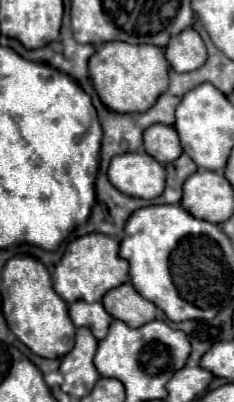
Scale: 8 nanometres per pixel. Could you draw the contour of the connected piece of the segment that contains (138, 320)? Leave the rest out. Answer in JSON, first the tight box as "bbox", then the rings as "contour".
{"bbox":[103,282,157,328],"contour":[[[131,282],[109,290],[103,298],[103,306],[113,318],[125,322],[129,328],[141,328],[141,324],[147,324],[157,314],[157,306],[143,298]]]}

